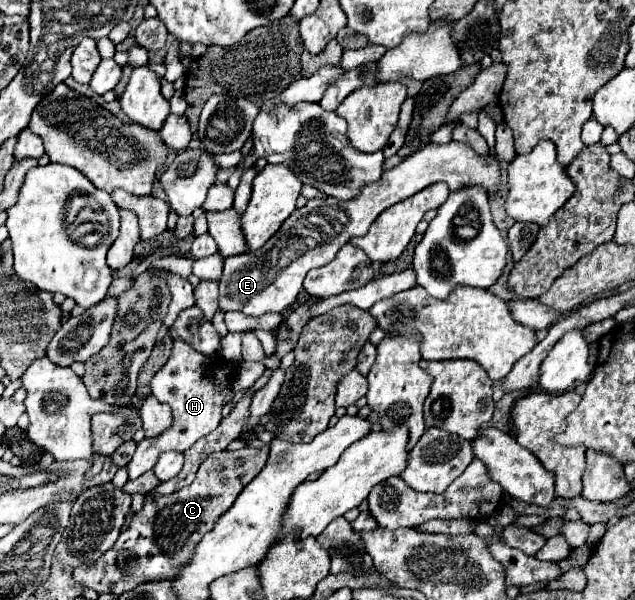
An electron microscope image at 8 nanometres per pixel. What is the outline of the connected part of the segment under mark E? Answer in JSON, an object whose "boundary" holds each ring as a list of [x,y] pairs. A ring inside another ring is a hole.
{"boundary":[[[461,142],[429,144],[399,166],[387,170],[377,182],[365,184],[359,194],[347,202],[337,198],[309,200],[305,208],[297,208],[259,250],[225,258],[223,276],[219,280],[219,308],[239,310],[247,316],[263,316],[267,312],[283,312],[291,306],[303,286],[309,270],[329,264],[337,252],[353,238],[367,234],[373,220],[389,206],[417,194],[435,182],[447,182],[451,192],[465,186],[481,186],[487,194],[501,188],[501,164],[493,154],[477,154],[471,146]]]}

